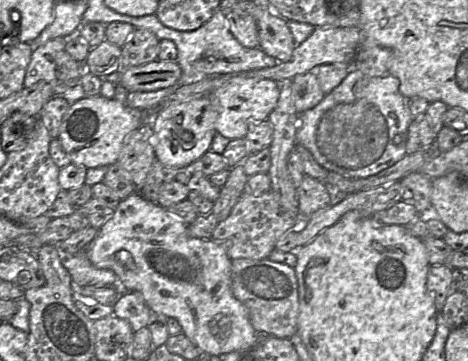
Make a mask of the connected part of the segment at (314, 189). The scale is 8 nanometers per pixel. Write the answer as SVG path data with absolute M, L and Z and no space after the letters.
M304 176L297 188L299 214L301 219L307 219L318 210L331 205L331 193L324 182Z

